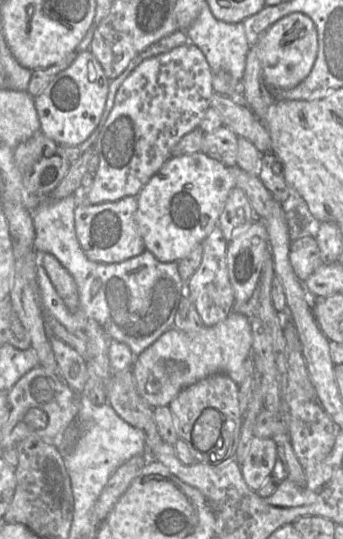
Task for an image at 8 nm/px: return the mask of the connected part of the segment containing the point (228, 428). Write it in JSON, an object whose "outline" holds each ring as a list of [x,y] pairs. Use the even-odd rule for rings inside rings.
{"outline":[[[215,373],[185,387],[169,403],[168,406],[175,418],[178,437],[187,444],[195,462],[221,466],[228,463],[230,459],[234,459],[243,420],[238,393],[239,385],[236,382],[226,374]],[[206,408],[214,408],[221,413],[222,427],[215,445],[209,451],[201,452],[193,445],[192,430],[196,420]]]}

